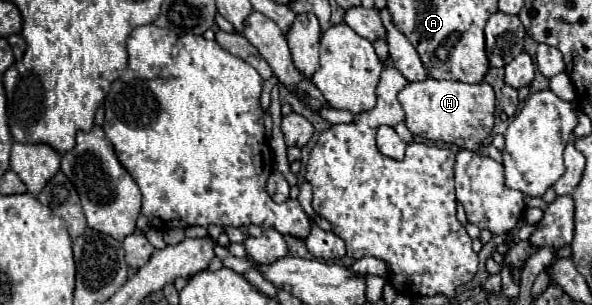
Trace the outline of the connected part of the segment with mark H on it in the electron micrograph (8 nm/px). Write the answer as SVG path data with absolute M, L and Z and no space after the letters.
M425 79L407 83L399 93L399 103L405 109L407 129L427 141L453 143L459 149L479 151L481 143L491 135L495 121L495 91L489 83L463 83Z

